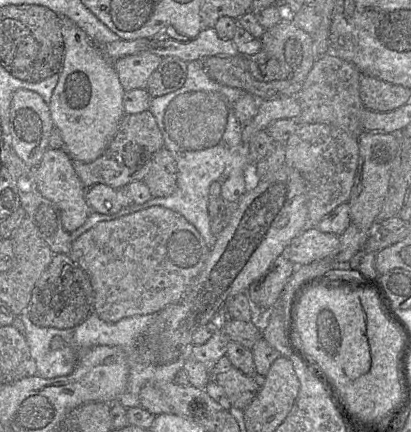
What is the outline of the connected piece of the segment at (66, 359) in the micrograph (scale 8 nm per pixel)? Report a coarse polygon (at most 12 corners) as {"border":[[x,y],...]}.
{"border":[[93,312],[69,329],[19,317],[36,375],[71,374],[90,347],[127,353],[154,315],[106,323]]}

